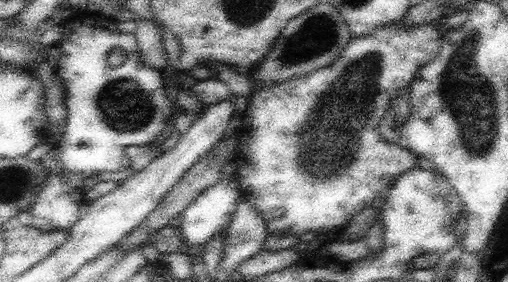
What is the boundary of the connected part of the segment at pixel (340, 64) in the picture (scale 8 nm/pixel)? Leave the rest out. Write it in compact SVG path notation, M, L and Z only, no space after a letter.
M405 18L402 22L399 20L396 23L381 26L373 30L366 36L353 36L350 39L350 44L336 57L332 64L328 64L324 68L320 68L314 72L304 74L304 76L286 80L280 85L274 84L270 87L256 87L252 90L248 108L243 117L238 120L236 126L239 132L239 147L236 148L236 158L233 162L236 164L235 175L239 184L240 192L245 196L255 207L266 225L268 225L268 235L270 234L292 234L302 236L308 232L316 232L318 235L328 234L332 228L340 230L343 226L355 216L358 215L363 208L377 204L394 186L397 178L408 170L416 168L419 157L415 153L411 153L406 148L400 147L395 143L390 143L385 140L379 131L379 125L382 118L388 113L388 109L394 107L396 109L398 129L401 129L410 118L412 105L410 105L410 84L415 80L416 73L434 58L438 56L442 44L442 30L438 23L426 23L412 26L407 24Z

